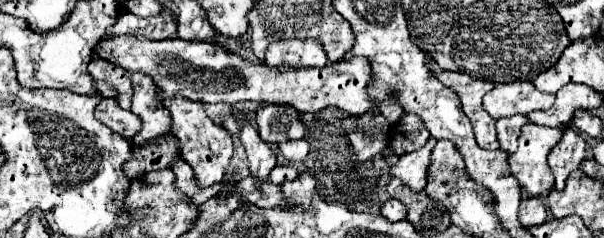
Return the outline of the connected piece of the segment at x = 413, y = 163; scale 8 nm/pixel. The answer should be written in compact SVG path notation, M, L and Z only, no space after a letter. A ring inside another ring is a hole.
M430 137L424 147L402 155L394 167L390 167L390 177L400 177L400 181L408 181L412 191L422 191L426 185L426 171L430 163L430 151L434 149L436 139Z

